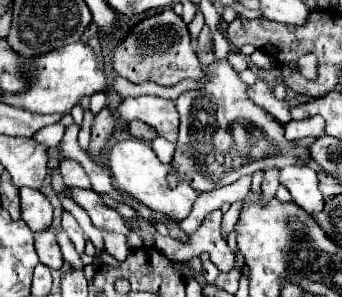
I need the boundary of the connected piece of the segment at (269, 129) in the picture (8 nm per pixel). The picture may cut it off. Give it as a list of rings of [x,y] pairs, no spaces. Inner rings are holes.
[[[227,58],[213,60],[207,68],[207,82],[197,90],[187,90],[175,100],[177,112],[181,116],[181,128],[179,128],[179,140],[177,150],[171,166],[175,168],[175,174],[169,176],[171,184],[175,186],[177,180],[187,180],[197,192],[209,192],[227,184],[233,184],[245,174],[253,174],[257,170],[269,170],[269,168],[283,168],[289,164],[305,166],[309,156],[309,146],[297,146],[295,142],[289,142],[285,138],[285,126],[279,124],[275,118],[271,118],[263,108],[253,104],[247,96],[247,84],[241,82],[239,74],[233,70]]]

